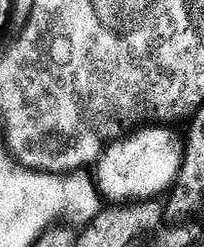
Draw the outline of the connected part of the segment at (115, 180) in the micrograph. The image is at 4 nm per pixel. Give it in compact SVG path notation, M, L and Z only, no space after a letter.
M147 124L120 138L119 141L112 142L103 151L94 167L93 177L100 195L106 201L108 198L108 203L130 204L158 199L178 183L185 161L185 142L171 130L174 129L163 124Z

